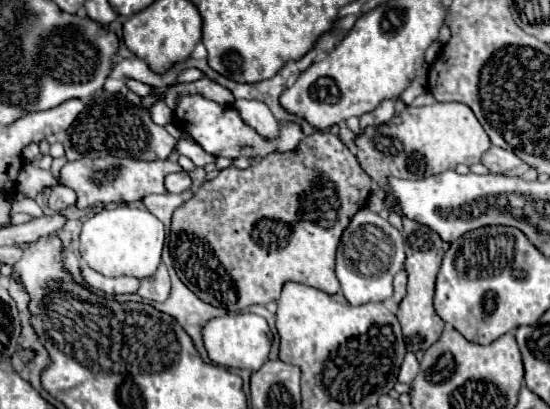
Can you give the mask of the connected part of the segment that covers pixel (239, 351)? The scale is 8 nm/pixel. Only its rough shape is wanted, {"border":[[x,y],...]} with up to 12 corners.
{"border":[[253,313],[215,317],[203,327],[209,359],[257,371],[271,329]]}

